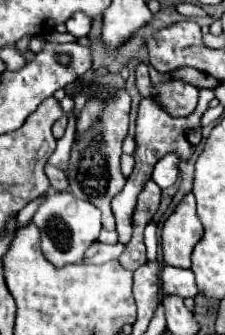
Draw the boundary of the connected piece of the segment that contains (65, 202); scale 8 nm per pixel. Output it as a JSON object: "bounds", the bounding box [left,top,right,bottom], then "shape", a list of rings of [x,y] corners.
{"bounds":[32,191,102,267],"shape":[[[48,191],[38,211],[34,213],[32,223],[40,229],[40,239],[42,239],[40,249],[44,257],[56,267],[82,261],[84,251],[98,239],[98,233],[102,229],[100,211],[92,203],[72,197],[70,191]]]}

